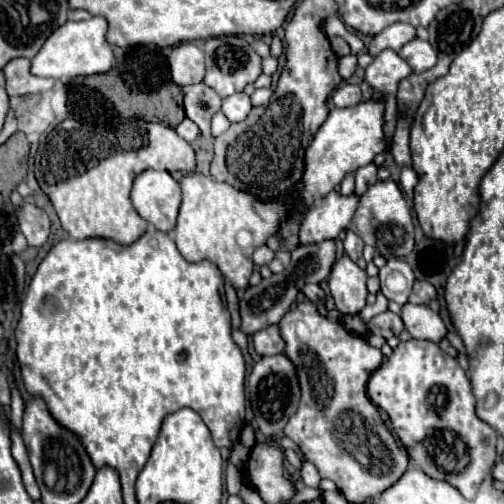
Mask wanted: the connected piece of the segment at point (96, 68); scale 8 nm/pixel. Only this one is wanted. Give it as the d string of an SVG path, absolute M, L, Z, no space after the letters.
M92 16L90 20L72 22L68 20L64 26L56 28L50 38L44 42L40 52L32 58L30 72L42 78L76 78L108 72L114 64L114 50L106 40L108 22L102 16Z

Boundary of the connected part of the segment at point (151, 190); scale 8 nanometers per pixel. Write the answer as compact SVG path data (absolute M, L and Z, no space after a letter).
M146 170L134 180L132 204L146 222L162 232L170 232L180 208L180 184L170 172Z

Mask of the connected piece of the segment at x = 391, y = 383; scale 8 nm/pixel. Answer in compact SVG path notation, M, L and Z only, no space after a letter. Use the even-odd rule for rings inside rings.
M412 338L408 342L400 342L392 350L392 356L388 356L370 376L368 396L378 408L388 414L392 432L408 450L408 456L410 460L414 460L416 468L420 468L434 480L446 480L468 500L476 496L478 486L496 464L498 434L474 414L476 398L472 394L470 380L456 358L442 352L440 346L430 340ZM436 430L454 430L458 434L456 438L462 442L462 446L458 446L460 450L450 446L448 456L452 456L452 462L444 466L444 474L426 456L426 446Z

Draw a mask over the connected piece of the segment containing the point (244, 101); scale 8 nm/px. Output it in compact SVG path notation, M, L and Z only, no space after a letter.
M240 92L240 94L232 94L228 98L222 100L222 114L230 120L230 122L242 122L248 112L250 112L250 96Z

